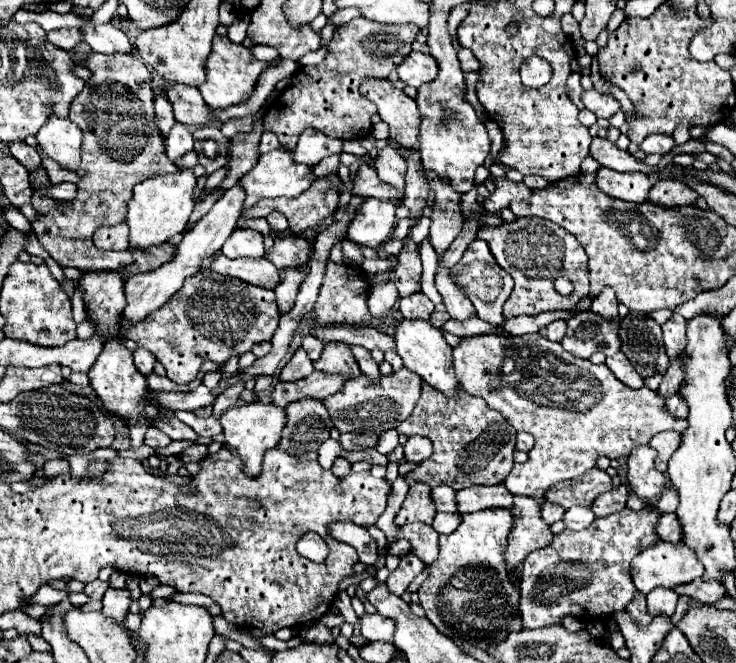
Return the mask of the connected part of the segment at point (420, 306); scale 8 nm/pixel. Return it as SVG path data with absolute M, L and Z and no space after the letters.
M422 292L406 296L406 298L400 298L400 312L408 320L416 320L416 318L428 320L432 310L434 310L434 304Z

